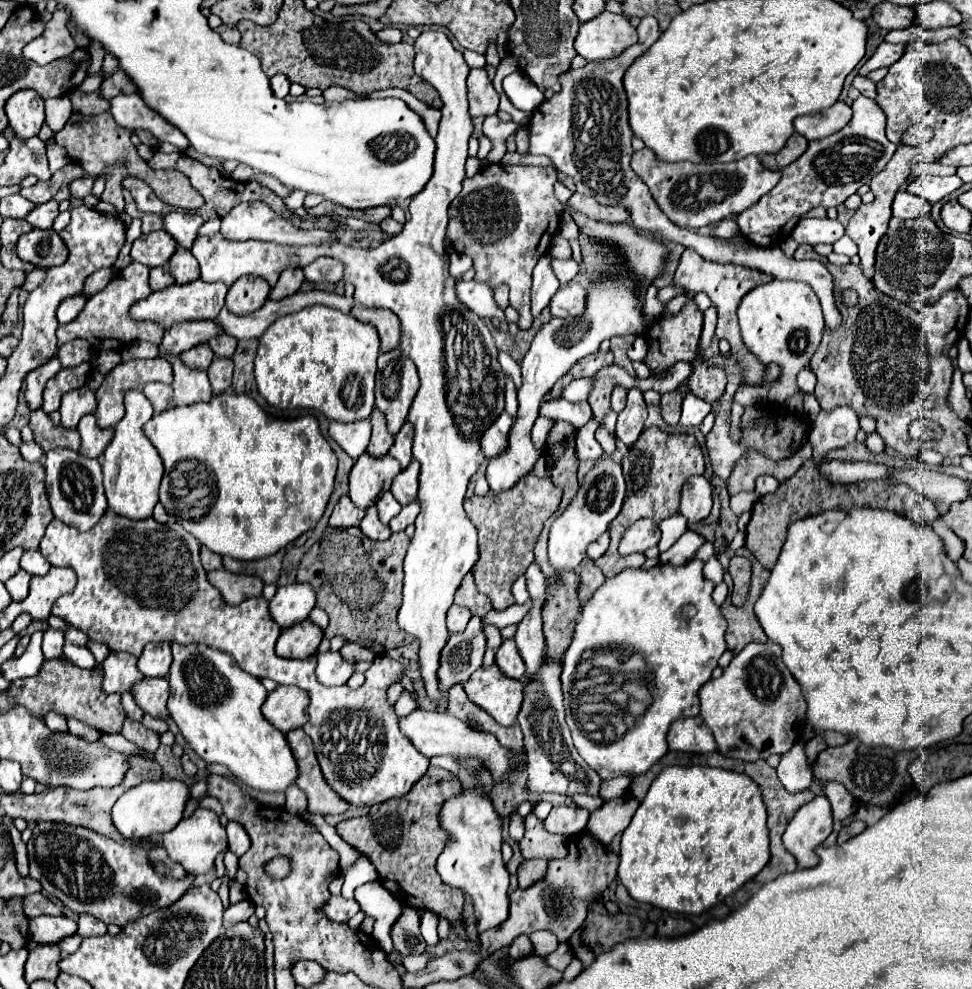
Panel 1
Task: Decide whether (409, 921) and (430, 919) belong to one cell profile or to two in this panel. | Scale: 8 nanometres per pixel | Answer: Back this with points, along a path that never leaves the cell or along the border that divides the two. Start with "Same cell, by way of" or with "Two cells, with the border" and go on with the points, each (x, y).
Two cells, with the border (419, 910), (421, 934), (429, 948)

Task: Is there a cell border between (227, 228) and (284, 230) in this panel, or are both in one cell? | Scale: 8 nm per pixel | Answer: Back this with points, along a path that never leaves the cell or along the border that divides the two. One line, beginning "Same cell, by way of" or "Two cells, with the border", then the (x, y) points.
Same cell, by way of (255, 225)

